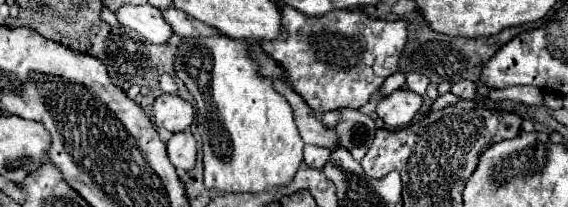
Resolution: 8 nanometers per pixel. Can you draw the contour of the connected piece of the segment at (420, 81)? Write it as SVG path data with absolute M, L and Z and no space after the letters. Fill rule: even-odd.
M414 72L414 74L406 76L406 88L414 90L416 94L424 94L426 86L428 86L428 78L424 74L420 74L420 72Z

